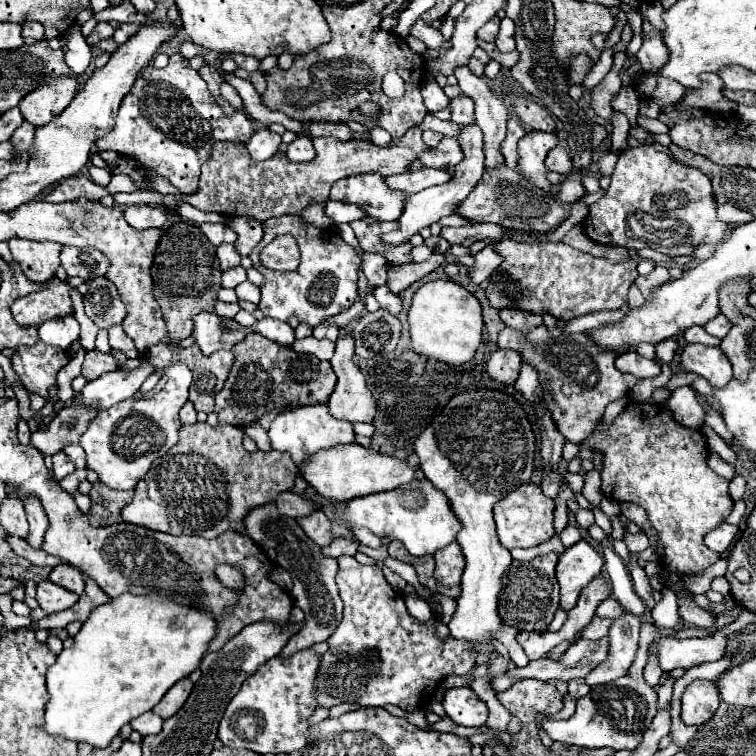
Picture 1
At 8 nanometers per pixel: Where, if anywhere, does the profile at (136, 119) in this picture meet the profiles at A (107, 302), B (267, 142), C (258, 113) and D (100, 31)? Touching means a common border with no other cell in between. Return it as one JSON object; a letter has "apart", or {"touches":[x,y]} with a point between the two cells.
{"A":"apart","B":{"touches":[251,135]},"C":{"touches":[249,115]},"D":"apart"}

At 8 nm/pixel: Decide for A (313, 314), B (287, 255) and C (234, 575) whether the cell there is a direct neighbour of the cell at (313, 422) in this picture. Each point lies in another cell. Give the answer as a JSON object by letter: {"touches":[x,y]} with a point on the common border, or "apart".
{"A":"apart","B":"apart","C":"apart"}

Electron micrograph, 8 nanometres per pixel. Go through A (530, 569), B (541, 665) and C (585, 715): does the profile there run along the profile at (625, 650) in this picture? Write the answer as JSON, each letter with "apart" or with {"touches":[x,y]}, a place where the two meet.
{"A":"apart","B":{"touches":[601,661]},"C":{"touches":[616,678]}}

